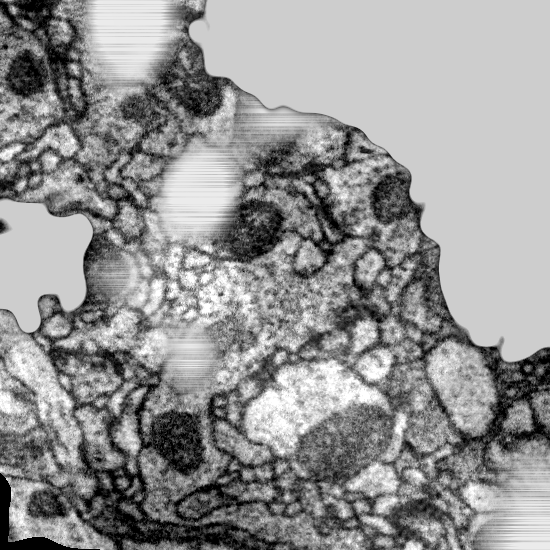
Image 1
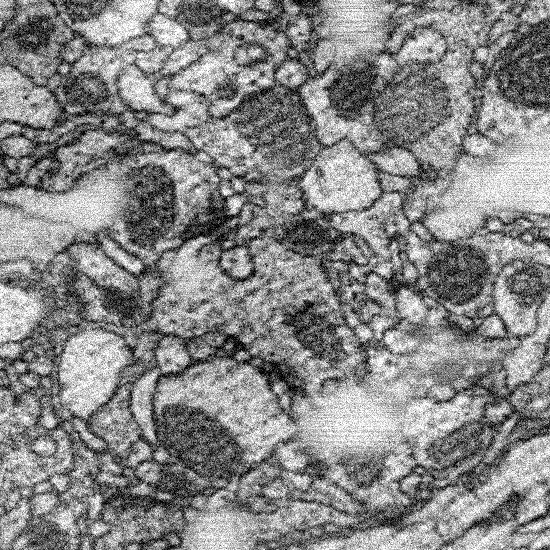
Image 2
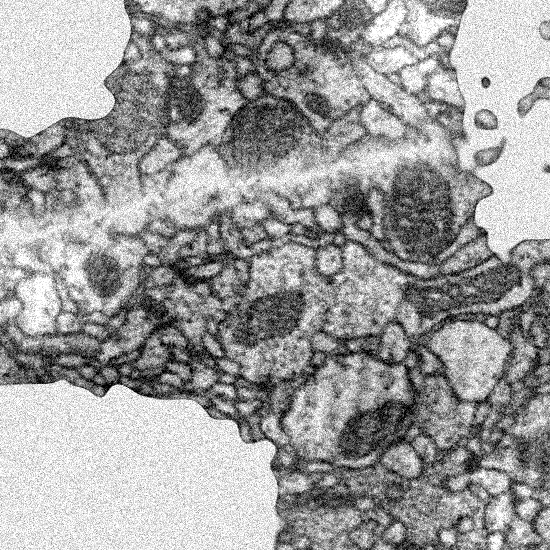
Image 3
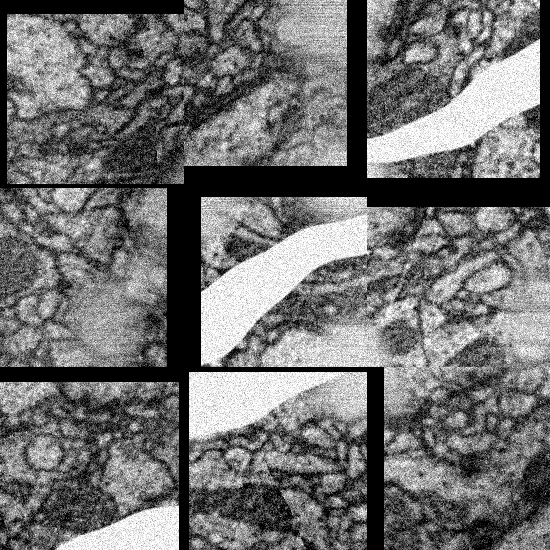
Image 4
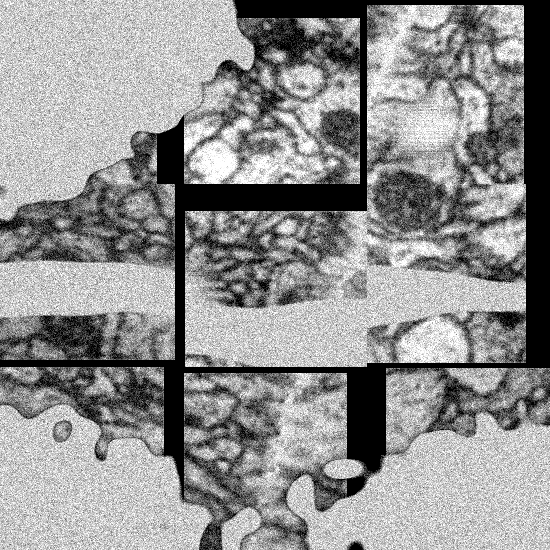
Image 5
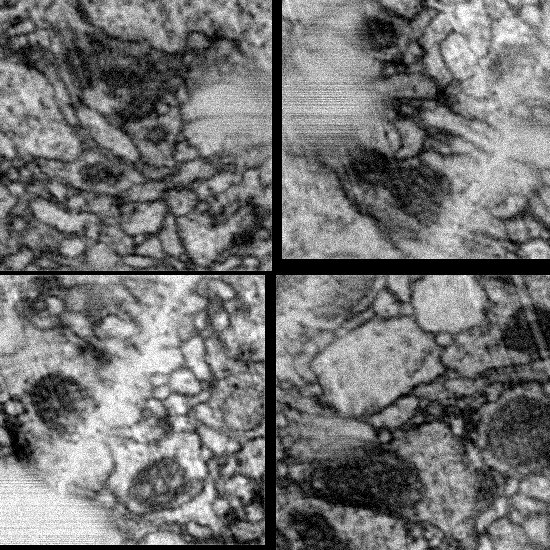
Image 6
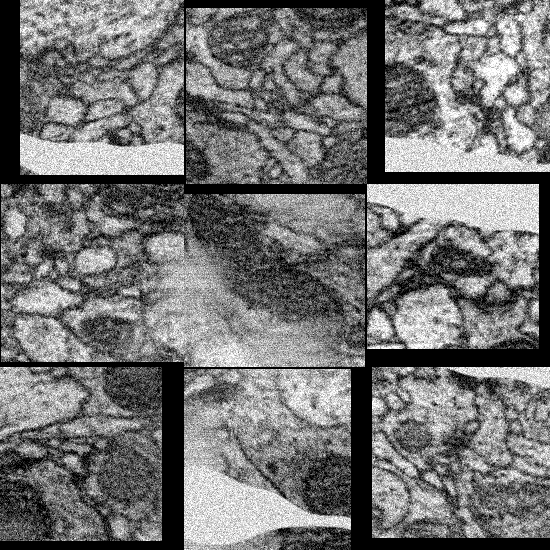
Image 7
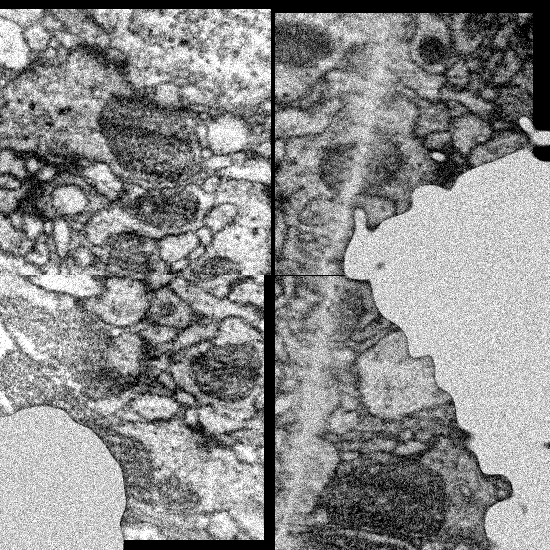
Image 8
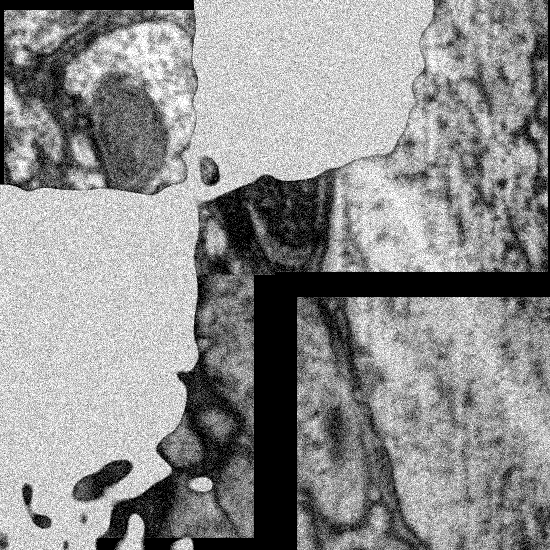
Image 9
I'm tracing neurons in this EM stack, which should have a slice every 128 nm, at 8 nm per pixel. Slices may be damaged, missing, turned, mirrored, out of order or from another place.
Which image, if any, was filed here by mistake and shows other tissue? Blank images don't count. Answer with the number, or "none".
9

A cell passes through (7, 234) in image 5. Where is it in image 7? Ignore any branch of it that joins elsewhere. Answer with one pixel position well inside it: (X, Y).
(42, 298)

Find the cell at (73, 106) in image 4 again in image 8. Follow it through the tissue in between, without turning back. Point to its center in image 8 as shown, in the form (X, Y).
(412, 369)

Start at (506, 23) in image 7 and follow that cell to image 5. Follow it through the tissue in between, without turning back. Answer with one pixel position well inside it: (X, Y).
(475, 142)

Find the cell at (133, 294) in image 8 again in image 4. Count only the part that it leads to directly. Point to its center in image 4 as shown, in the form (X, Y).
(293, 120)

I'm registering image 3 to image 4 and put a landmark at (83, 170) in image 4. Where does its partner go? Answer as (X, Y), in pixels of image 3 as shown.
(302, 520)

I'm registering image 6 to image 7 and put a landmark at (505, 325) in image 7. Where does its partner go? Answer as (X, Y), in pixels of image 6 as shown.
(520, 285)

